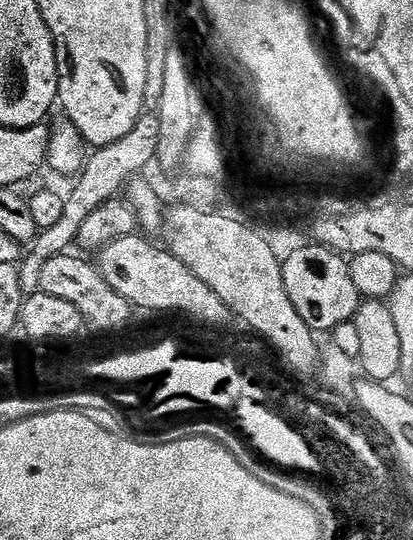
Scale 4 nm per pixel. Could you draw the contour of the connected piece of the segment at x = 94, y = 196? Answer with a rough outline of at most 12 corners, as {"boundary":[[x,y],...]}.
{"boundary":[[156,116],[94,148],[64,194],[63,216],[40,230],[20,266],[41,287],[47,259],[69,253],[79,229],[154,164]]}

